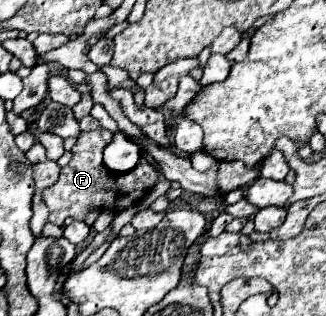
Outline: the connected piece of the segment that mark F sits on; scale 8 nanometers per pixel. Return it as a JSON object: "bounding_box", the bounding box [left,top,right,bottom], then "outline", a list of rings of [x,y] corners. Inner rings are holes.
{"bounding_box":[43,128,157,226],"outline":[[[97,128],[93,132],[81,132],[77,144],[73,146],[73,158],[71,162],[61,170],[59,182],[43,190],[43,200],[49,208],[49,222],[61,226],[65,218],[73,220],[85,220],[87,210],[95,204],[99,208],[109,208],[109,210],[125,210],[129,206],[135,206],[137,202],[143,200],[143,196],[151,190],[151,186],[157,182],[157,170],[141,158],[139,164],[127,172],[127,174],[113,174],[105,172],[103,166],[103,150],[111,142],[111,132],[105,128]]]}

